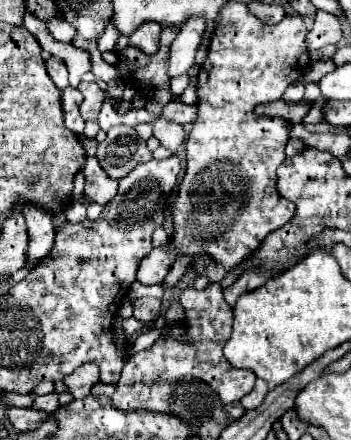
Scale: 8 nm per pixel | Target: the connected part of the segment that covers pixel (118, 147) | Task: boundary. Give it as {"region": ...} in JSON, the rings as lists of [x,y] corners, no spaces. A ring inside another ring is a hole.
{"region":[[[114,126],[108,130],[106,140],[98,146],[96,158],[112,180],[124,178],[136,164],[152,160],[146,142],[138,138],[130,126]]]}

